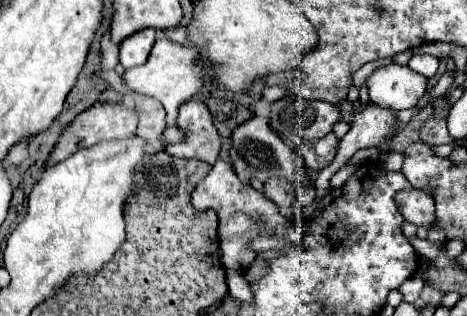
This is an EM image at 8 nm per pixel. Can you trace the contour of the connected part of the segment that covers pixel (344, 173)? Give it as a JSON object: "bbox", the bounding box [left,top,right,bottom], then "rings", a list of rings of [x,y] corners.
{"bbox":[330,165,356,189],"rings":[[[346,165],[346,167],[338,169],[338,171],[332,175],[332,179],[330,179],[332,189],[334,189],[334,187],[338,187],[338,185],[344,185],[344,181],[346,181],[354,171],[356,171],[356,169],[354,169],[354,167],[350,167],[350,165]]]}

